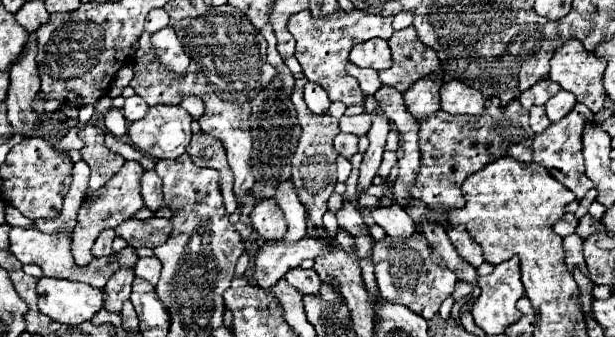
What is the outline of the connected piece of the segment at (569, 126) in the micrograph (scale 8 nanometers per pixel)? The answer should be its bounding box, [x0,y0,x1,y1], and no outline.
[533,103,593,199]

